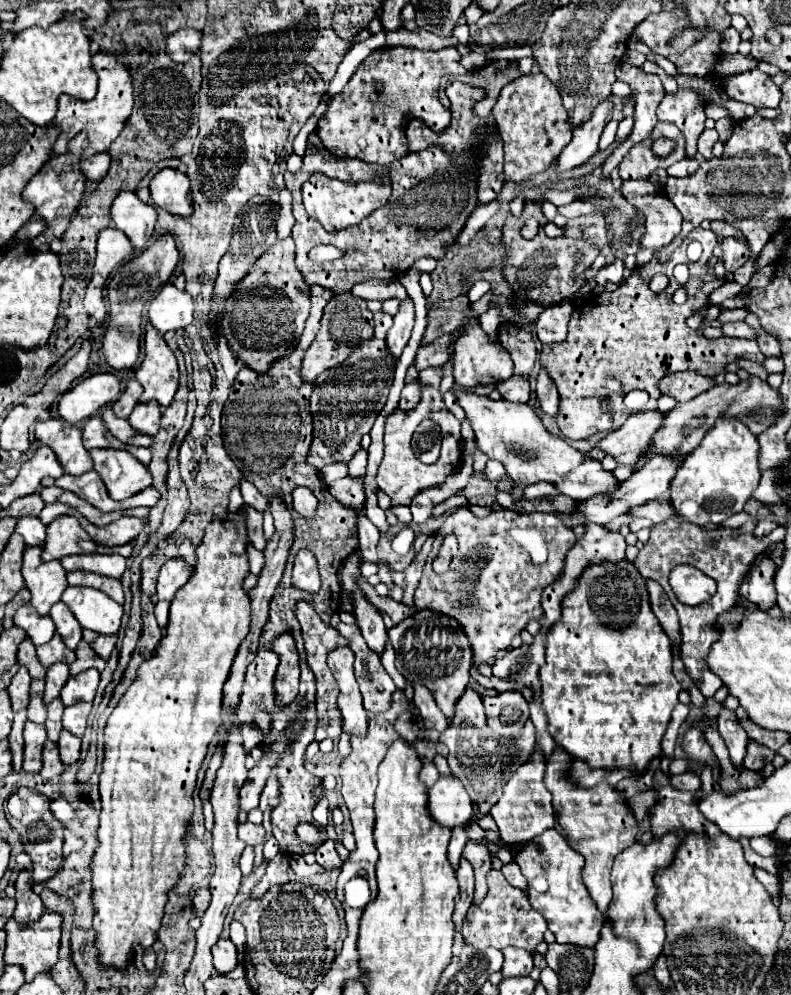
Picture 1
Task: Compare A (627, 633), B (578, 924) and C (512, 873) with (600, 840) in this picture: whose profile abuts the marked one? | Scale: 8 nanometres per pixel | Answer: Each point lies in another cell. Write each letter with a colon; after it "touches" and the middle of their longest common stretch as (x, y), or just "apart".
A: touches (565, 751)
B: touches (581, 869)
C: apart

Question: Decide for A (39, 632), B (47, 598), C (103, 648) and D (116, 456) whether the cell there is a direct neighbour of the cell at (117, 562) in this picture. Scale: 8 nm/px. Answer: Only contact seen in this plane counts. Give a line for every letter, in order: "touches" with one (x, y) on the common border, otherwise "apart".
A: apart
B: touches (62, 566)
C: apart
D: apart

